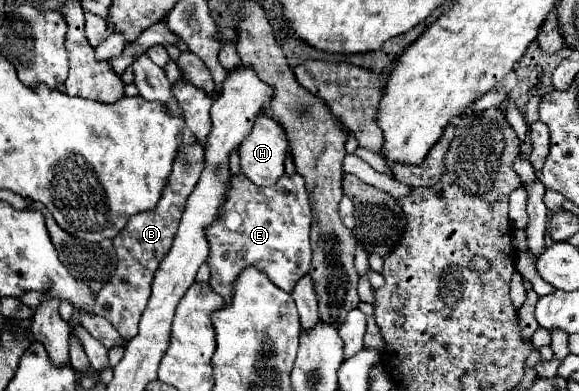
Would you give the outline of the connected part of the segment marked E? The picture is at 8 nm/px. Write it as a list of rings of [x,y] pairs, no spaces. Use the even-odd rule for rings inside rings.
[[[243,173],[231,175],[231,187],[227,189],[227,203],[223,203],[223,211],[219,211],[219,219],[207,227],[207,243],[209,243],[209,287],[219,293],[225,301],[231,299],[231,291],[239,271],[247,267],[259,267],[279,289],[291,293],[297,279],[307,275],[311,263],[311,245],[309,245],[309,225],[311,225],[311,207],[305,191],[303,179],[293,175],[283,175],[273,187],[257,187]]]

